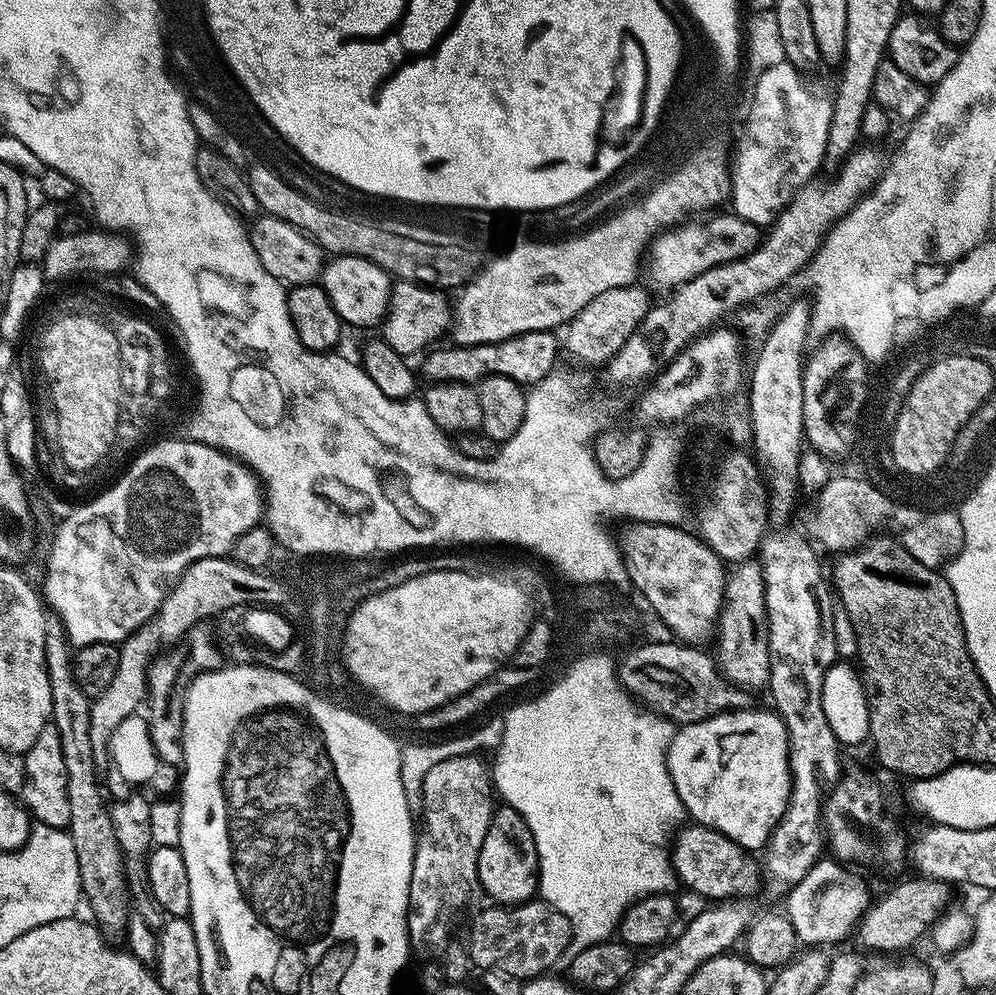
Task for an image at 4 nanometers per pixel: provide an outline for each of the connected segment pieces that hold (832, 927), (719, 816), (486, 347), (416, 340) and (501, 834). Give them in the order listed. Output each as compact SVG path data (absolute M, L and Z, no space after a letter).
M821 857L801 882L796 883L785 895L784 913L794 926L799 943L812 948L829 946L849 935L851 937L857 929L872 903L872 897L867 886L845 868L833 857Z
M741 710L738 712L723 712L717 716L706 718L702 722L686 724L675 729L672 741L668 747L668 769L670 778L674 782L674 790L678 790L678 798L682 798L685 813L695 823L704 824L707 828L718 830L726 838L730 838L742 849L756 850L763 849L768 840L772 837L772 831L780 825L784 819L784 811L788 805L788 799L792 793L792 772L788 768L788 731L783 720L775 711L752 712L753 710Z
M552 330L523 332L521 336L506 338L502 342L460 344L447 346L448 348L436 346L423 357L424 376L428 382L438 384L476 386L488 376L502 375L503 378L513 379L521 386L535 386L547 376L553 375L555 368L552 367L556 364L556 335L557 333Z
M396 280L392 285L388 313L382 321L382 339L405 358L412 358L415 352L423 353L429 346L435 345L439 341L436 339L452 327L454 308L444 296L447 295L435 286L425 286L411 280Z
M507 806L495 809L490 818L490 826L486 830L486 838L482 838L482 850L478 850L478 878L483 895L489 896L489 901L500 906L515 906L524 904L537 895L540 886L540 863L534 846L534 838L530 834L530 826L518 814L518 810Z

